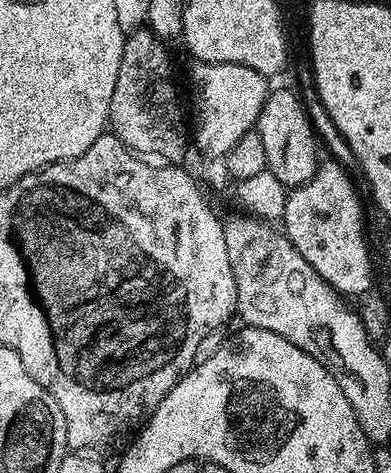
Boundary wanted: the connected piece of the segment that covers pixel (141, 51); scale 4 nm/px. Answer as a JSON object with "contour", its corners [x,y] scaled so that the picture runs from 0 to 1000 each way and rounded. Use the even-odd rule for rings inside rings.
{"contour":[[[379,57],[327,70],[304,165],[294,165],[294,199],[284,199],[279,262],[292,283],[343,323],[381,334],[414,330],[422,342],[463,342],[473,330],[473,254],[453,214],[442,127],[422,101],[430,101],[425,87]]]}

